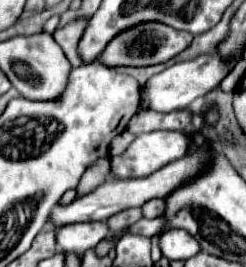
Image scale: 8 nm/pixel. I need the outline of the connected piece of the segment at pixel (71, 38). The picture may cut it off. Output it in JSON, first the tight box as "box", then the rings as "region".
{"box":[54,18,88,66],"region":[[[78,18],[78,20],[74,20],[74,22],[62,26],[62,28],[58,28],[54,32],[54,40],[60,44],[60,48],[64,50],[66,58],[70,60],[72,66],[80,66],[82,64],[82,58],[78,54],[78,42],[80,42],[86,26],[88,26],[86,18]]]}

